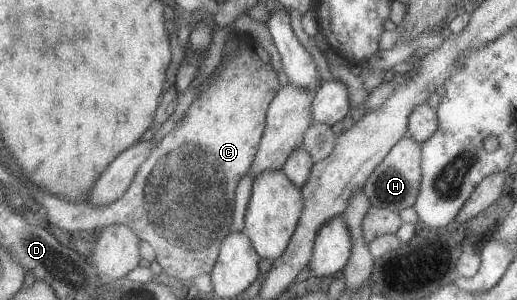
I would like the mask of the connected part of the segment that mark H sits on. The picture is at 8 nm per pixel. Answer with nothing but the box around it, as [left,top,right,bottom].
[363,137,422,212]

